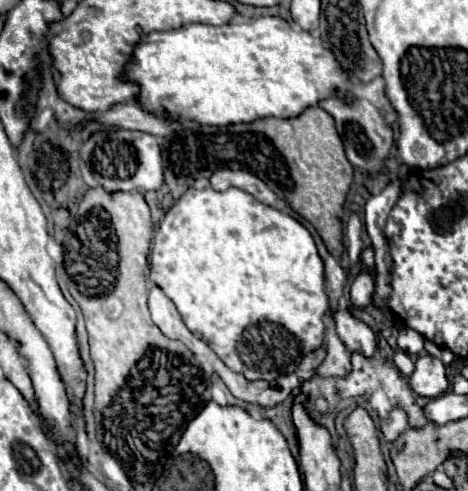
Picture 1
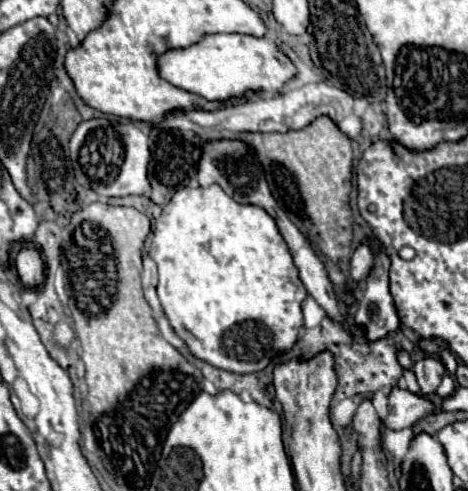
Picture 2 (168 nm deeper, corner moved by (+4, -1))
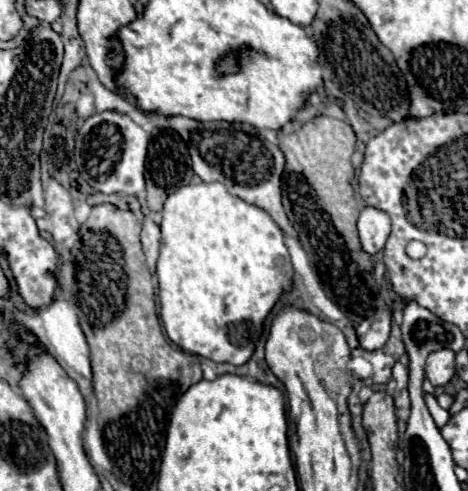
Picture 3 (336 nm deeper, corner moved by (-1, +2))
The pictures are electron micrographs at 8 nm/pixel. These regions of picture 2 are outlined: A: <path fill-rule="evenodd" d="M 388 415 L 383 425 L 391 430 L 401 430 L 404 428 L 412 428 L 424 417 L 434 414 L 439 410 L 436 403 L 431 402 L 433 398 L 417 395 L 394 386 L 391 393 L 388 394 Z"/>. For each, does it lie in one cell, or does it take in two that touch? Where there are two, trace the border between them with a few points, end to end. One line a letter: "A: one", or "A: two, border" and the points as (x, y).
A: one

